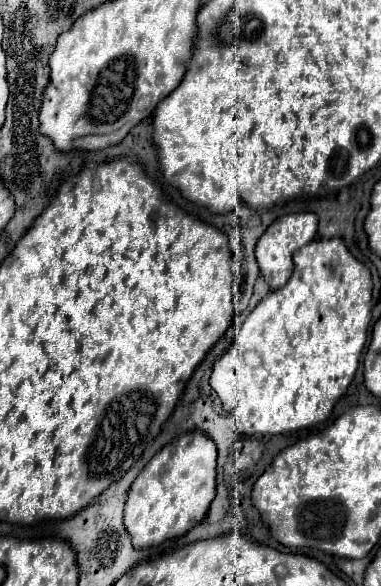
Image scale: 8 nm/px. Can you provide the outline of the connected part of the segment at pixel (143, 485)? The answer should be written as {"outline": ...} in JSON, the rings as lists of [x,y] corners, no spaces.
{"outline":[[[189,431],[165,445],[137,475],[125,503],[125,529],[137,545],[147,549],[191,531],[205,519],[215,497],[217,447],[201,431]]]}

